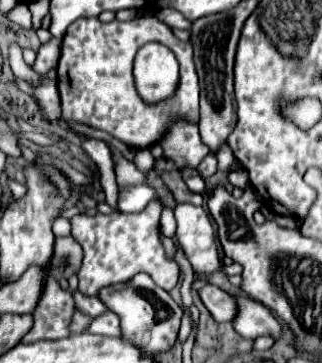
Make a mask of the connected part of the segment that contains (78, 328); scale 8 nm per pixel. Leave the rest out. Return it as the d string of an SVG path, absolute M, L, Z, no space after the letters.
M75 310L73 320L71 320L71 334L83 334L83 332L87 332L89 324L91 324L91 316Z

